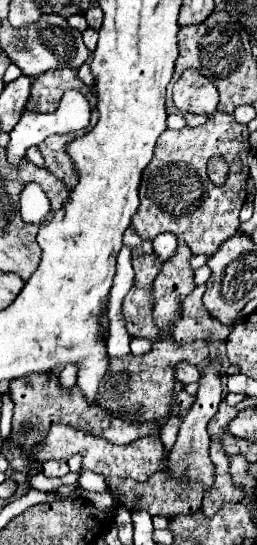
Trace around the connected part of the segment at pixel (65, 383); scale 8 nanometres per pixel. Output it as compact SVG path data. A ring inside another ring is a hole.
M72 366L62 368L62 372L58 376L58 384L62 390L70 390L76 384L76 368L72 368Z

